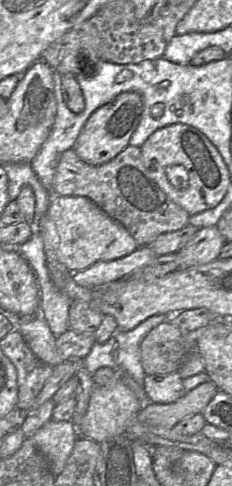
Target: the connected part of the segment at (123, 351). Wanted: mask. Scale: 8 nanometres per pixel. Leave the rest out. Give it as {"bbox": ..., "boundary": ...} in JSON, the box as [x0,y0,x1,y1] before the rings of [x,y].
{"bbox":[115,314,171,385],"boundary":[[[160,314],[145,319],[135,328],[115,332],[117,342],[117,368],[121,374],[127,374],[143,385],[146,373],[141,365],[140,345],[146,335],[157,325],[167,322],[171,316]]]}

